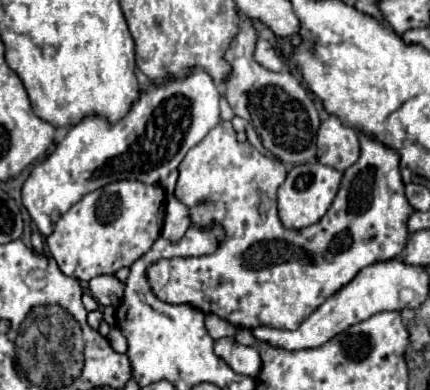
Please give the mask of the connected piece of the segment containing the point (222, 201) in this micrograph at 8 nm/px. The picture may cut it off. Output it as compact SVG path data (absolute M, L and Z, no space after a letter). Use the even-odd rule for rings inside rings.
M219 122L197 146L185 154L183 162L179 164L175 198L189 208L193 226L211 228L219 224L225 230L225 238L213 254L155 262L147 272L153 294L163 302L191 304L205 314L217 314L237 328L269 326L279 330L295 330L331 294L351 282L361 268L399 256L407 244L407 220L413 210L405 198L405 186L399 174L399 156L395 150L361 132L359 144L359 160L343 172L339 192L325 218L301 230L287 230L281 226L275 206L275 194L287 176L287 168L283 162L257 152L249 142L237 142L231 122ZM327 242L329 262L323 256L327 252Z

